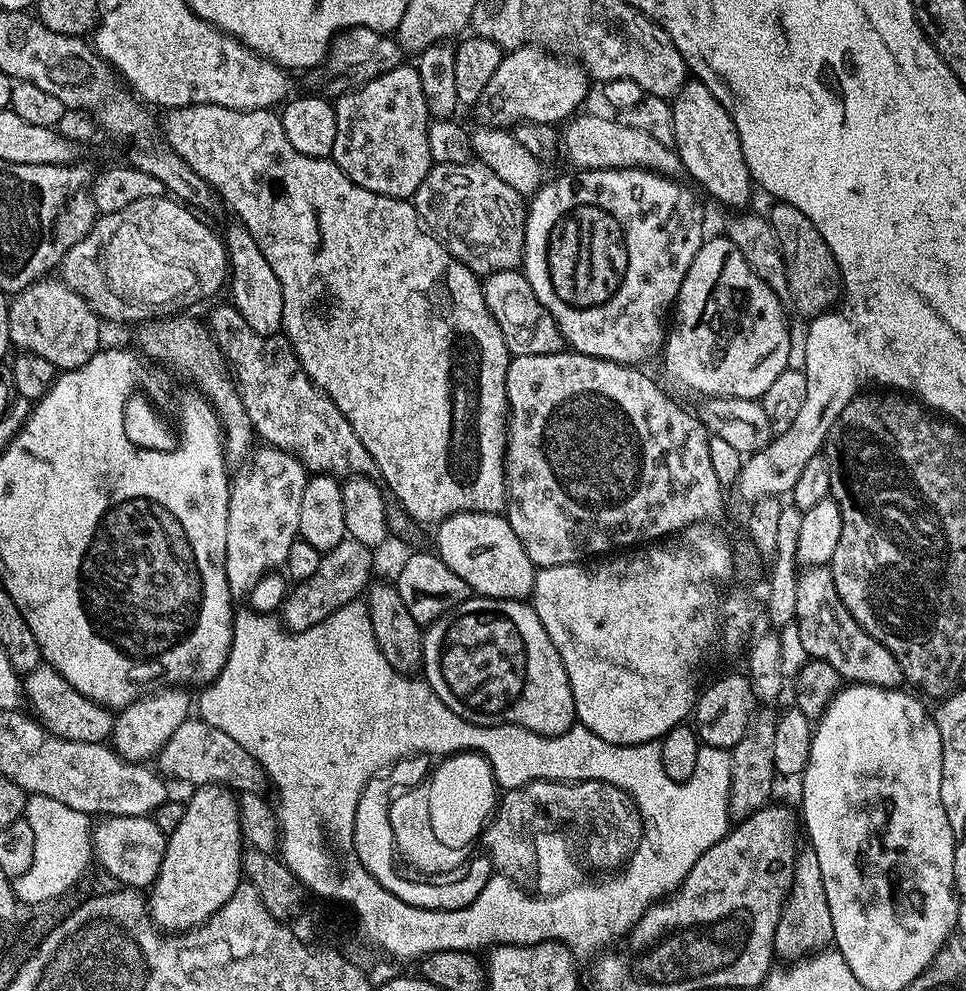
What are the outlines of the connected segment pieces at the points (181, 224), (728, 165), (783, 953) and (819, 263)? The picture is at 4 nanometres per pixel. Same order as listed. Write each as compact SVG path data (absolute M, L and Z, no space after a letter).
M167 195L159 196L158 198L138 198L138 202L130 202L130 206L126 206L126 210L118 210L114 214L100 216L96 223L93 224L92 229L78 243L70 246L70 250L64 254L64 258L60 261L58 268L59 271L64 271L62 273L64 283L69 284L95 310L97 316L105 321L140 320L139 322L148 322L153 318L167 318L177 311L176 304L187 302L188 283L193 284L192 296L196 300L202 299L203 296L212 296L220 287L225 287L226 277L229 275L229 255L225 252L225 244L219 235L215 236L212 232L204 232L200 236L200 231L203 230L204 224L203 219L196 219L192 216L191 207L185 206L175 198L169 198Z
M695 78L689 79L678 90L678 94L673 96L671 101L672 113L674 114L674 147L677 154L680 155L680 161L684 167L685 173L693 176L714 199L720 204L725 204L732 210L740 210L744 203L752 196L754 181L750 170L746 166L746 158L742 154L742 142L738 138L738 130L734 126L732 116L728 113L728 108L706 90L706 86L701 80Z
M804 846L796 853L796 865L792 871L792 885L788 891L788 899L784 902L784 909L778 918L778 926L774 930L772 951L781 961L791 962L803 958L817 950L824 950L833 943L834 922L830 918L830 906L826 902L826 886L822 886L822 870L818 867L818 854L810 846Z
M773 203L773 208L766 212L766 219L778 238L780 253L786 266L786 278L788 279L787 295L792 296L792 304L805 318L821 316L841 299L840 271L834 262L834 254L830 246L818 234L814 222L798 210L798 206Z

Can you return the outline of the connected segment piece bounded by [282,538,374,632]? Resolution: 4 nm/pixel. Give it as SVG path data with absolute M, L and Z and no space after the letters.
M345 538L341 544L334 546L334 550L323 553L318 570L314 570L310 578L299 581L286 596L282 607L283 627L289 632L305 632L310 626L318 626L318 622L325 620L331 612L338 611L343 604L357 599L369 587L372 556L373 549L351 538Z

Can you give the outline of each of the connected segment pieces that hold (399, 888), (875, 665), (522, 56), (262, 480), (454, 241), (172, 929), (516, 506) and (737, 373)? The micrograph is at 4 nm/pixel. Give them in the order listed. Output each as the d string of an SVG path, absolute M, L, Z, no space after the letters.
M370 780L365 783L355 810L354 848L362 866L366 867L367 872L388 893L394 894L396 898L406 902L407 905L414 905L416 909L456 910L464 909L474 902L474 899L480 896L483 887L494 874L492 860L486 854L471 857L465 867L466 874L456 880L429 880L413 873L408 874L407 867L400 870L394 868L396 842L390 822L390 802L387 797L379 796L380 786L374 781Z
M805 567L797 578L797 610L794 623L798 628L805 654L813 660L830 662L841 681L869 684L883 688L900 688L905 683L898 658L882 646L846 610L832 581L831 567Z
M540 46L513 48L501 55L498 70L494 70L494 78L486 82L486 90L482 90L482 94L476 99L474 111L480 119L477 121L490 128L511 129L524 120L540 120L544 124L556 126L567 121L579 109L576 107L588 96L588 84L590 85L590 77L583 67L579 63L569 62L563 55L549 52Z
M260 446L243 461L240 473L233 475L228 489L226 514L226 578L233 597L247 597L259 579L283 569L286 554L298 538L298 509L302 506L302 490L306 490L309 473L299 457L282 449Z
M433 163L422 186L418 186L414 203L424 227L447 248L450 255L462 261L477 277L489 276L491 272L510 272L523 265L525 197L506 186L506 182L502 182L502 178L498 178L498 174L494 174L494 170L485 164Z
M202 784L184 804L182 822L167 837L165 858L150 887L148 915L168 934L199 928L240 889L246 841L240 830L240 806L233 789L223 784Z
M561 350L554 354L526 354L525 356L512 356L508 361L508 369L506 370L506 398L508 399L508 418L506 421L506 439L504 441L504 481L506 482L506 518L510 522L510 530L514 530L514 534L518 534L518 542L522 542L522 550L526 550L526 554L530 554L530 562L536 565L537 569L549 568L550 566L562 566L563 564L574 564L583 561L585 558L595 557L597 554L608 554L613 550L623 549L625 546L640 546L645 542L656 542L661 538L667 538L677 532L684 531L691 524L699 524L701 522L715 521L715 516L724 508L724 492L725 489L720 484L718 477L714 474L713 463L710 462L710 433L707 428L700 422L699 415L687 412L684 408L679 408L676 404L671 404L666 397L660 393L660 388L647 376L646 373L640 372L639 367L631 364L619 364L618 362L610 362L602 358L594 358L587 356L581 352L571 350Z
M723 235L705 239L704 244L698 250L698 254L694 254L694 262L690 262L690 270L686 270L686 278L680 287L680 295L678 297L678 309L680 313L676 316L672 328L667 329L666 339L662 349L662 357L664 356L664 368L672 376L677 376L682 383L688 388L693 388L696 392L701 392L701 397L711 398L714 396L729 396L730 398L746 398L747 400L760 400L766 394L766 390L770 390L774 378L778 378L778 374L782 374L785 368L789 367L790 360L788 355L792 352L792 336L788 333L788 320L784 317L784 308L780 305L781 297L773 291L770 286L766 286L766 282L762 282L762 278L758 278L758 274L754 274L754 270L746 262L746 258L742 258L742 254L738 250L738 246L734 246L734 242L730 242Z

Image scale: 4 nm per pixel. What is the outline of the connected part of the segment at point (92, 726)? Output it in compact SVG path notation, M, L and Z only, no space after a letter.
M40 663L35 670L23 677L24 694L27 703L32 703L31 711L48 731L74 742L105 743L111 737L114 716L109 709L98 702L86 698L58 674L49 664Z

